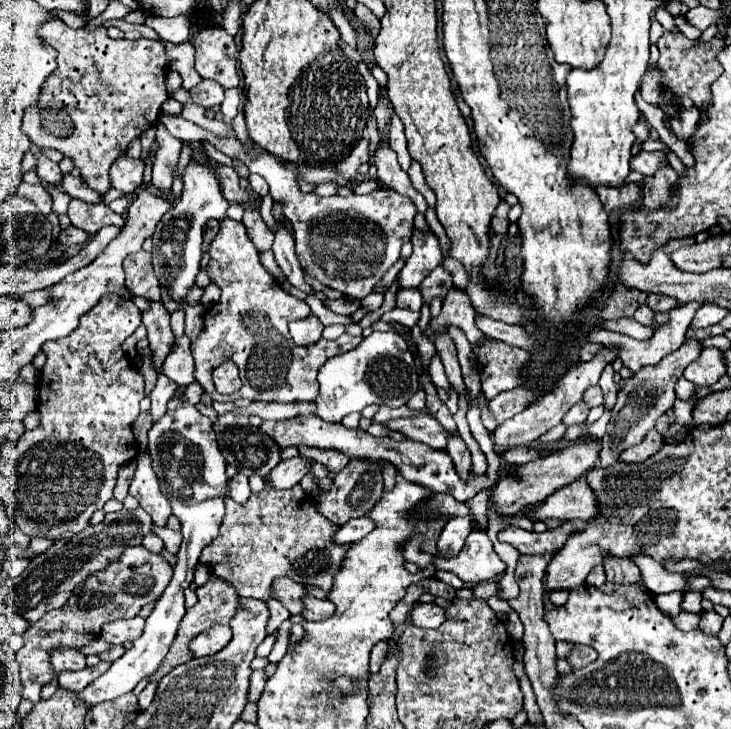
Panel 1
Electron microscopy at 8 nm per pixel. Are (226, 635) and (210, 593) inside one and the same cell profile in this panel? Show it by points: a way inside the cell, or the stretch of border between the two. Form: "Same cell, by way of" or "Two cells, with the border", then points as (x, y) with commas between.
Two cells, with the border (195, 658), (191, 652), (190, 643), (200, 633), (217, 624), (230, 624)

